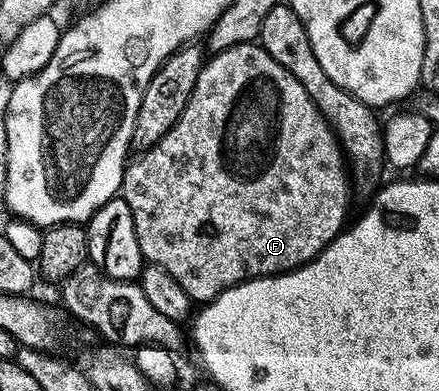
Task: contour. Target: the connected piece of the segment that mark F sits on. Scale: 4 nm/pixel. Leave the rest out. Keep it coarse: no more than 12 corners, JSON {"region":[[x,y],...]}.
{"region":[[257,42],[129,160],[142,258],[205,305],[347,226],[330,122]]}

